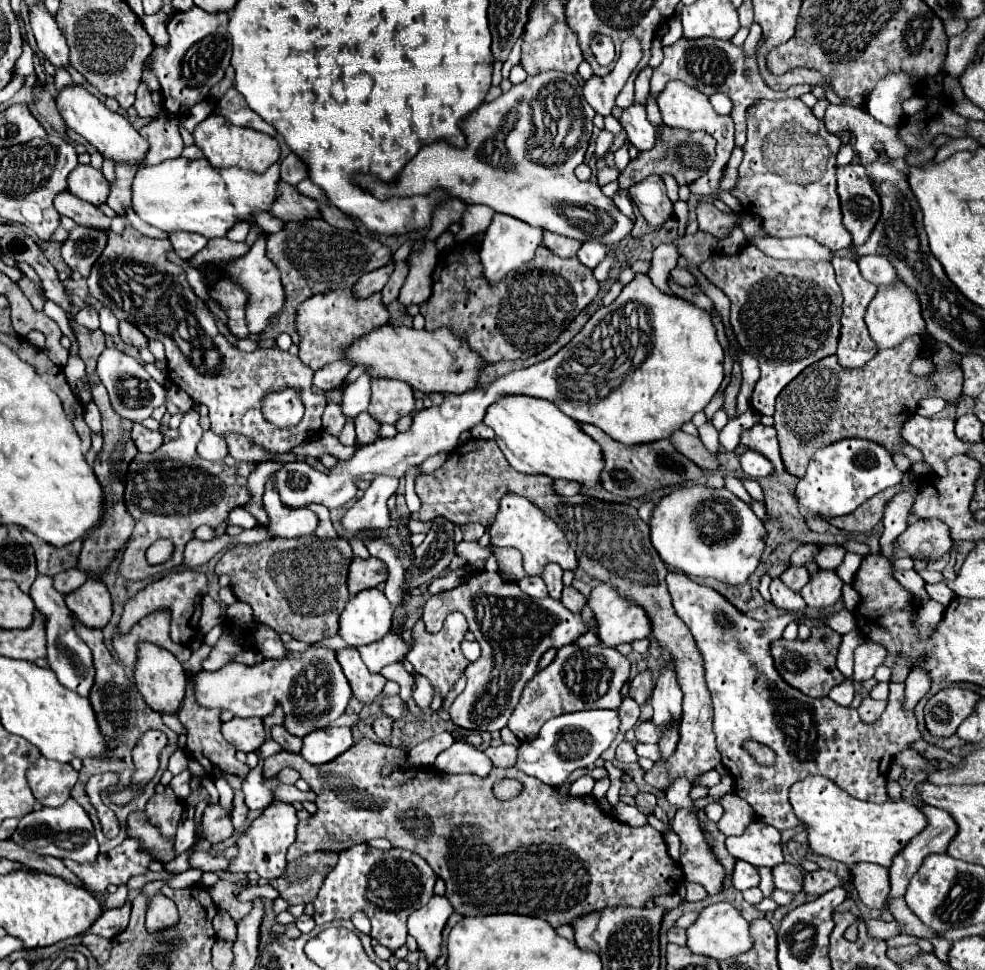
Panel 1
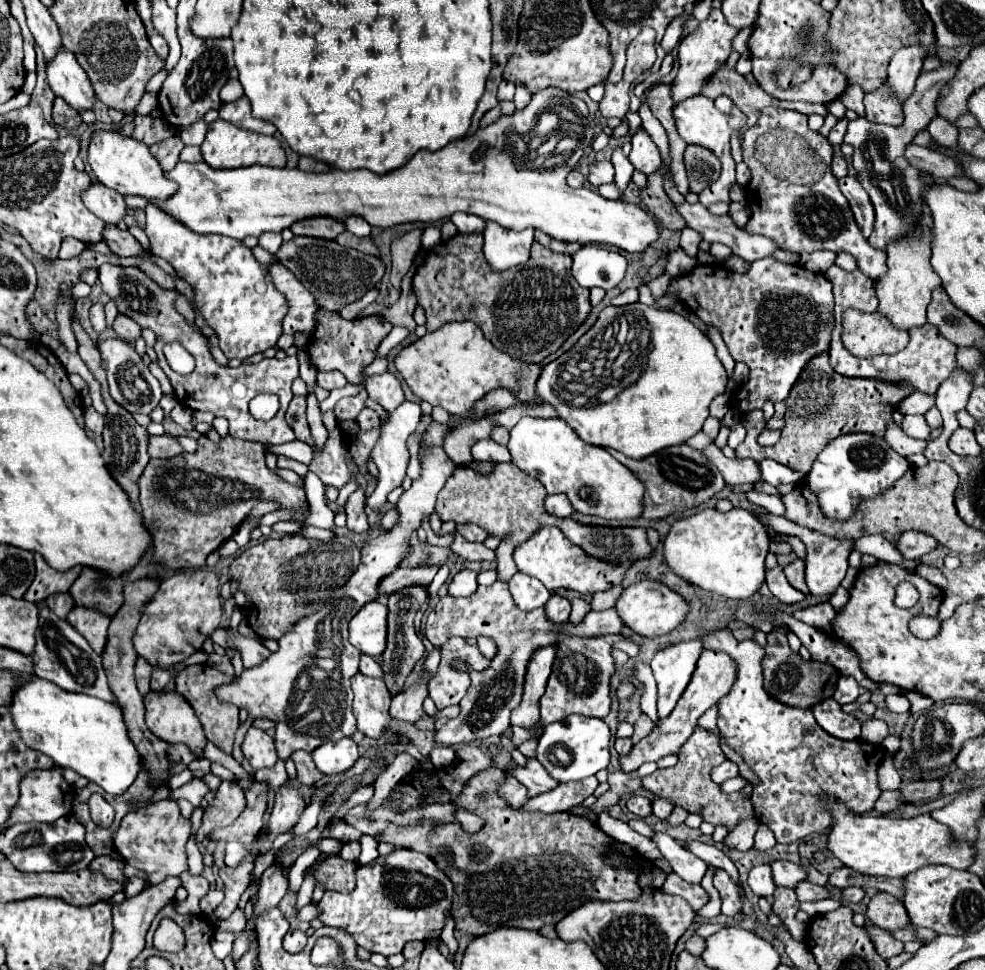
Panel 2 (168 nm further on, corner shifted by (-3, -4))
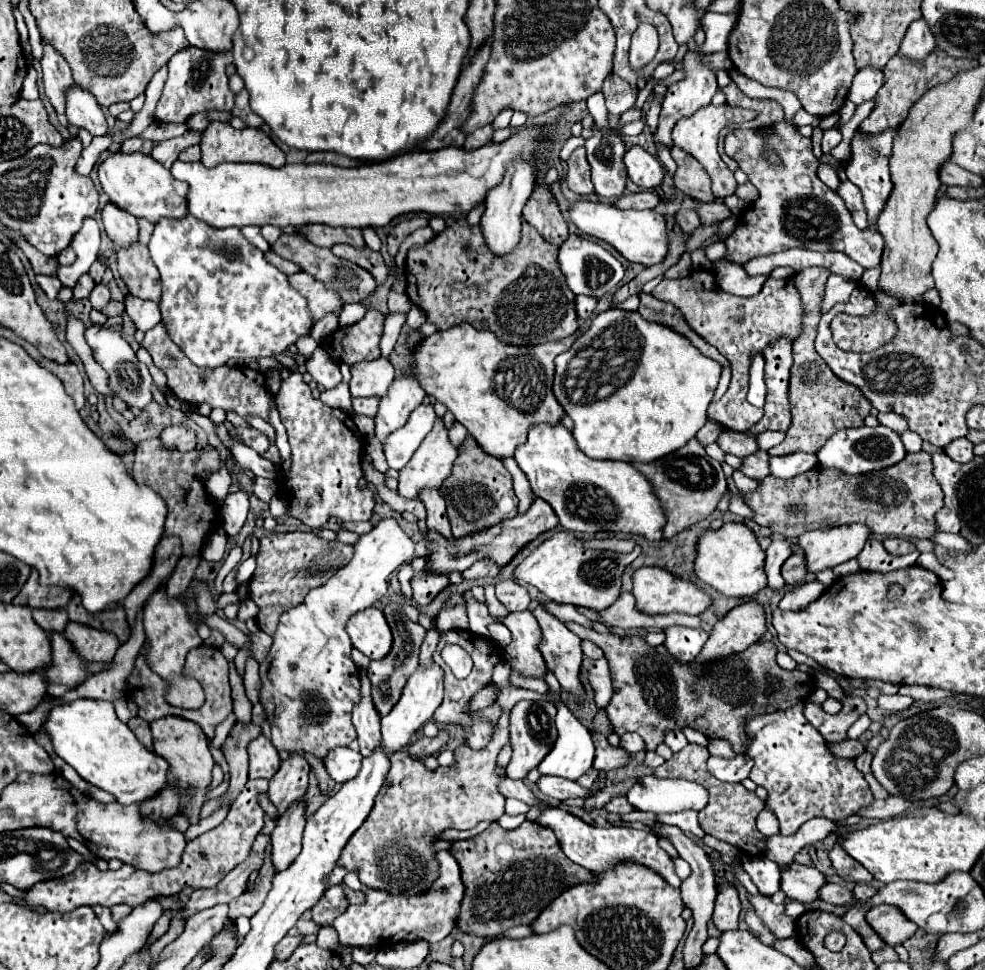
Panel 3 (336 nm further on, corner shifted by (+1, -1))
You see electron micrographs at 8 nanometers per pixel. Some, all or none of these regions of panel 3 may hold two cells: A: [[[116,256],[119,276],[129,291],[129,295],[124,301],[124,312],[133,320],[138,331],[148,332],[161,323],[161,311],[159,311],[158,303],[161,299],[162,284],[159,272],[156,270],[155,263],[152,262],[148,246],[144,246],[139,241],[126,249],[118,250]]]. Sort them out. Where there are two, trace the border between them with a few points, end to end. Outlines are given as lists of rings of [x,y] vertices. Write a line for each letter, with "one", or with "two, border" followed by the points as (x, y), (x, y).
A: two, border (129, 295), (149, 299), (157, 303)

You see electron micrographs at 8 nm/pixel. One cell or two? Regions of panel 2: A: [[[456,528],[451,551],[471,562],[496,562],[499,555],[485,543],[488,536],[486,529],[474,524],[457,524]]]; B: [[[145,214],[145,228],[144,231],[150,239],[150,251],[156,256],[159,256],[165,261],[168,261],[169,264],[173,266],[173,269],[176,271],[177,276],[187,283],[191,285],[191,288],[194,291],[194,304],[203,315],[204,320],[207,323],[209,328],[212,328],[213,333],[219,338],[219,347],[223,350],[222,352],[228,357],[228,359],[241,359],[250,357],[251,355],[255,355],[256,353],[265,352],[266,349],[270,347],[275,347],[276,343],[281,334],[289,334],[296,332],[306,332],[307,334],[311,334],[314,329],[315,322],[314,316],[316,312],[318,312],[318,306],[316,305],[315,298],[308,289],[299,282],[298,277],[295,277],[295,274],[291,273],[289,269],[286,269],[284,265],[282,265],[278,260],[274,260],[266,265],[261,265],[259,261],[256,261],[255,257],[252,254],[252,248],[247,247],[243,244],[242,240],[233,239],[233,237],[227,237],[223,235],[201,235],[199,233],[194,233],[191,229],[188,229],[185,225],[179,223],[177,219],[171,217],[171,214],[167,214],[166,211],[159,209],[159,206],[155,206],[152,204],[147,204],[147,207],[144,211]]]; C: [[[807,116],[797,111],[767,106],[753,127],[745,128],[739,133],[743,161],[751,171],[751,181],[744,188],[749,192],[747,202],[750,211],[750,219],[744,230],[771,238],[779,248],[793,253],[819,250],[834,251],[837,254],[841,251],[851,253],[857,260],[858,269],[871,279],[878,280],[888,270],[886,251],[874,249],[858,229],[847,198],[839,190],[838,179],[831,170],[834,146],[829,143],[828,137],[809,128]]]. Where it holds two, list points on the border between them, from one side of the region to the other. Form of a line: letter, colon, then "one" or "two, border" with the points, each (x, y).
A: two, border (456, 532), (467, 540), (484, 543)
B: two, border (267, 266), (272, 284), (286, 300), (287, 309), (281, 319), (282, 333)
C: one

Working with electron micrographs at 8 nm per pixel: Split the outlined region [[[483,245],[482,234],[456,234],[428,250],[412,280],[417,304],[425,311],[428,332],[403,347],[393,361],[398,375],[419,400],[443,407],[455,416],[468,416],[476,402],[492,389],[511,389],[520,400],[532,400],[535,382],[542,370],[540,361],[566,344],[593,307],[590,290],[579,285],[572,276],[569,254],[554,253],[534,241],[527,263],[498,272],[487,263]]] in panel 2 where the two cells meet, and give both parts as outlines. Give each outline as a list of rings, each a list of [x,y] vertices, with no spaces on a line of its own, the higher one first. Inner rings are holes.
[[[456,234],[428,250],[425,261],[416,269],[412,280],[417,304],[425,311],[426,329],[434,332],[446,323],[471,321],[480,327],[484,337],[495,348],[521,362],[539,364],[562,348],[568,337],[585,321],[593,307],[590,290],[579,285],[572,276],[572,256],[569,254],[554,253],[534,241],[527,263],[498,272],[487,263],[483,245],[482,234]]]
[[[471,321],[446,323],[437,331],[427,332],[403,347],[393,363],[419,400],[443,407],[455,416],[468,416],[476,402],[492,389],[511,389],[520,400],[532,400],[542,370],[540,364],[521,362],[495,348]]]

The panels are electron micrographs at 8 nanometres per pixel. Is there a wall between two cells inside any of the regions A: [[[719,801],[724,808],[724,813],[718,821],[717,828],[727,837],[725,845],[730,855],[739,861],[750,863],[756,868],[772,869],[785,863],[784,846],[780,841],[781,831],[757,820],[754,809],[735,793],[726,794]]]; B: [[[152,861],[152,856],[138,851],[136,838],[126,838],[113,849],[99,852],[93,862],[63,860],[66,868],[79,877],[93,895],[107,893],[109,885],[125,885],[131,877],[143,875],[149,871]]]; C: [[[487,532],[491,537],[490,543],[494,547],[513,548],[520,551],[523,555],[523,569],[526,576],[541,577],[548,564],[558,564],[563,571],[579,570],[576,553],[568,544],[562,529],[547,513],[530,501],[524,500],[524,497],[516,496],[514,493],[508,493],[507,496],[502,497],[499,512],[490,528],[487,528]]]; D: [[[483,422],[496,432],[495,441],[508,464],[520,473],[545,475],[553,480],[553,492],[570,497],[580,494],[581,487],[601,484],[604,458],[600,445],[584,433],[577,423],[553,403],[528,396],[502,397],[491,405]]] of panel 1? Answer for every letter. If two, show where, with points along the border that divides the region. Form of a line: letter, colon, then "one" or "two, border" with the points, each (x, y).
A: two, border (757, 820), (754, 820), (740, 835), (730, 835), (727, 837)
B: one
C: one
D: two, border (553, 480), (555, 478), (573, 480), (581, 486)

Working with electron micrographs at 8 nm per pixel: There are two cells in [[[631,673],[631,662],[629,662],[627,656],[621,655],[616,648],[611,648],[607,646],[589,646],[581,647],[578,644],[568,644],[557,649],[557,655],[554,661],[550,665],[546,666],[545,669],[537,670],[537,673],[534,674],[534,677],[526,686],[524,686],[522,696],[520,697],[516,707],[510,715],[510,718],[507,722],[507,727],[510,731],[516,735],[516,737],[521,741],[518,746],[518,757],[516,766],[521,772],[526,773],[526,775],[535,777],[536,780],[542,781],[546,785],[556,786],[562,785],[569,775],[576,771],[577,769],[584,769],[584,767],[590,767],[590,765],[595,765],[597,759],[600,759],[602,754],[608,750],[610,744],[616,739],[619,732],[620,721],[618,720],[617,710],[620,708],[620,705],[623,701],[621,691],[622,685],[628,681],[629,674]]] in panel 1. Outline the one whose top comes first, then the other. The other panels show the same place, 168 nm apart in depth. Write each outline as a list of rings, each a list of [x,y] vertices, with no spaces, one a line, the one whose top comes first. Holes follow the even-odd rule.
[[[578,644],[564,645],[557,649],[554,661],[545,669],[537,670],[524,686],[522,696],[508,719],[507,727],[519,741],[533,741],[551,717],[584,710],[618,710],[623,701],[620,689],[630,679],[630,673],[631,662],[616,648],[601,645],[585,648]]]
[[[613,709],[575,711],[551,717],[536,739],[519,744],[515,767],[546,785],[562,785],[573,771],[595,765],[618,736],[619,725],[618,712]]]

